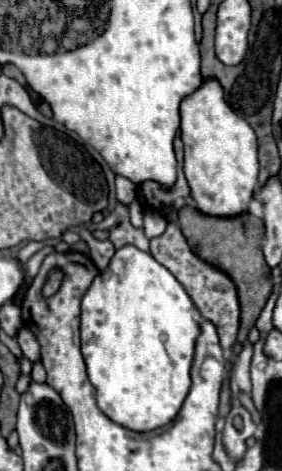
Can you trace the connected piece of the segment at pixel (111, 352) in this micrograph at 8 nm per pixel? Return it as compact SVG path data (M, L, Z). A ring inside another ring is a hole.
M136 246L116 250L110 266L94 278L82 298L82 356L88 380L96 388L98 408L110 420L134 432L156 430L172 422L190 390L190 368L198 336L198 312L174 274Z

